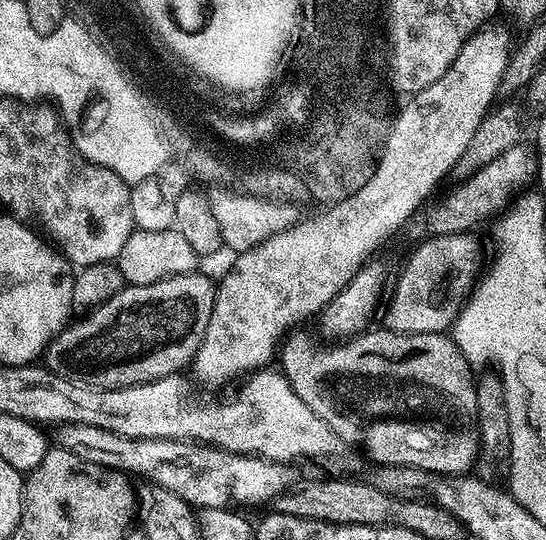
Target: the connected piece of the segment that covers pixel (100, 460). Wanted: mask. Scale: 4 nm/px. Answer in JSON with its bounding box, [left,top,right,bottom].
[55,423,293,509]

